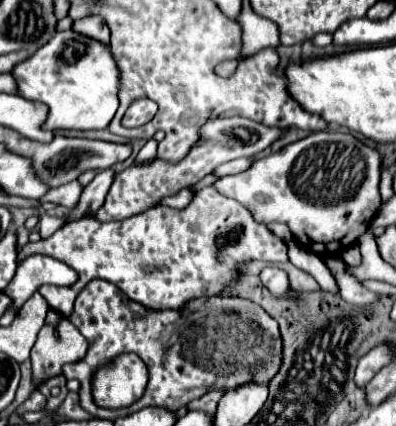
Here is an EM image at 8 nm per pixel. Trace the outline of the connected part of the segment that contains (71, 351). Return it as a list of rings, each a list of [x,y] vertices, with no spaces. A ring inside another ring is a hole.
[[[67,319],[59,321],[57,327],[43,325],[37,343],[31,349],[33,383],[45,383],[47,379],[61,373],[65,363],[75,363],[87,353],[87,340]]]

